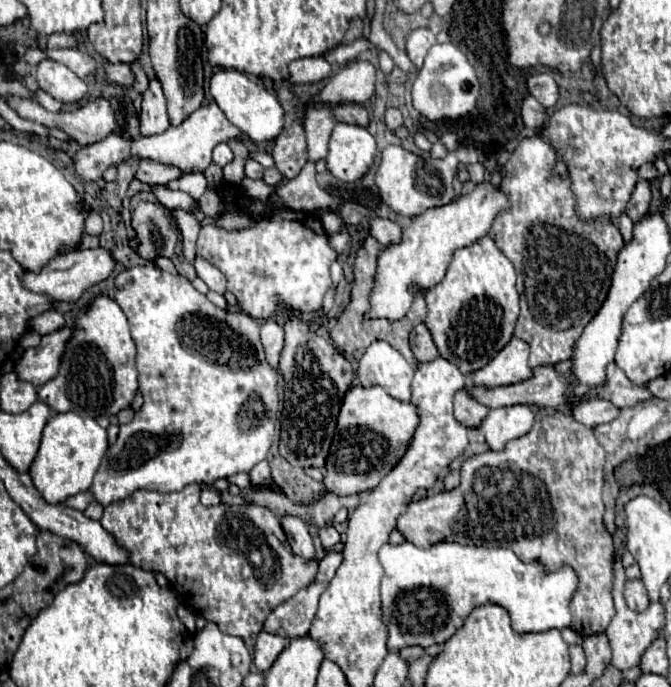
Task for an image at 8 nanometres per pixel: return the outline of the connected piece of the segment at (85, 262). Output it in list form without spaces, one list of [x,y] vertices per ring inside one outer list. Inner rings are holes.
[[[102,247],[88,249],[88,251],[74,251],[74,253],[64,253],[64,255],[58,255],[58,257],[50,259],[42,267],[40,273],[24,271],[22,287],[28,289],[28,291],[46,295],[54,301],[78,301],[84,291],[88,291],[90,287],[104,281],[112,273],[112,269],[114,269],[114,261],[112,261],[110,253]]]

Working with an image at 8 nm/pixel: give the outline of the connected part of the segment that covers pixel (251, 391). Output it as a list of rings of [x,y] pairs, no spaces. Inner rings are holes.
[[[152,261],[124,269],[116,275],[114,299],[128,317],[132,339],[136,341],[138,383],[144,405],[134,419],[120,425],[118,439],[108,447],[98,473],[90,485],[90,495],[100,505],[126,499],[138,489],[180,491],[188,483],[212,483],[240,471],[250,471],[262,461],[274,441],[278,413],[278,371],[270,369],[260,343],[260,323],[244,311],[220,309],[206,295],[198,293],[182,275],[170,275]]]

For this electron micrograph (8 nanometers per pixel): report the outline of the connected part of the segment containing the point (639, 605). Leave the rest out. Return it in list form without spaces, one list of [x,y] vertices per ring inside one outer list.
[[[640,579],[636,581],[626,581],[626,591],[624,591],[626,603],[632,611],[646,611],[650,601],[648,601],[648,593],[644,589],[644,583]]]

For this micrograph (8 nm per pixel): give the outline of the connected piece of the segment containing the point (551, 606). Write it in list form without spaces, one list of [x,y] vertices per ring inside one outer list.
[[[386,543],[378,553],[384,567],[382,577],[382,621],[388,627],[388,651],[410,645],[432,647],[446,643],[472,613],[474,607],[496,603],[510,613],[512,629],[518,633],[538,633],[546,629],[570,627],[568,601],[578,587],[578,577],[570,567],[546,573],[538,561],[522,563],[514,551],[504,547],[480,547],[460,543],[436,543],[428,549],[414,543]]]

